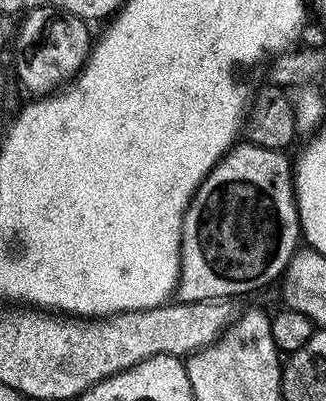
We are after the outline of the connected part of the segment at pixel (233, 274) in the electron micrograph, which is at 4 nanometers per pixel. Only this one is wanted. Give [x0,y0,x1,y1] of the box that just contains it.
[176,144,300,302]

